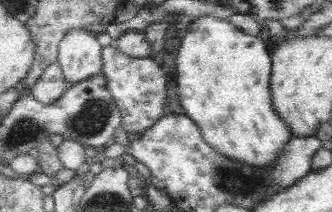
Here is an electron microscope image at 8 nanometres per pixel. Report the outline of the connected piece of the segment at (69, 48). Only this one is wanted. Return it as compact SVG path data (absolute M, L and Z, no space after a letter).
M83 29L68 32L59 47L59 60L66 81L82 83L103 72L102 44L96 34Z

